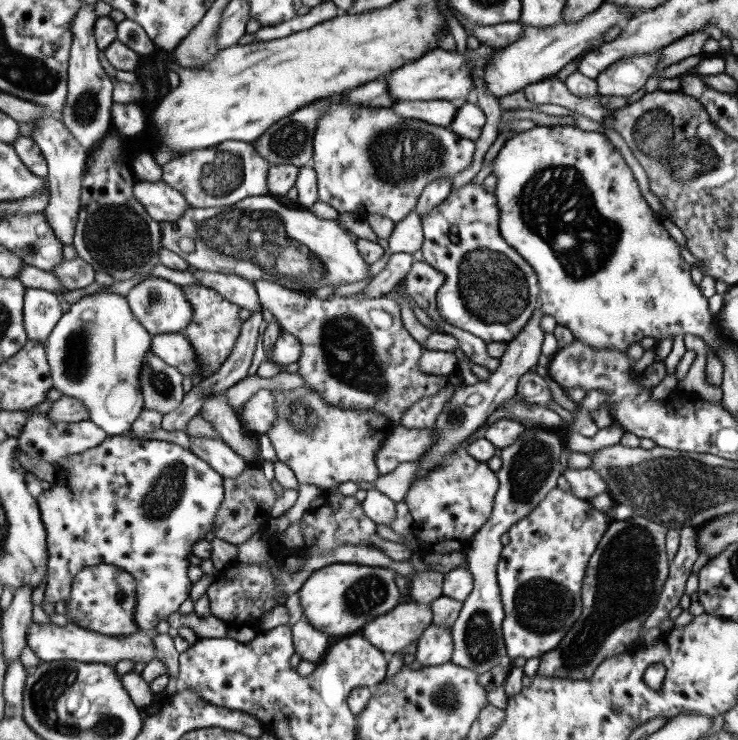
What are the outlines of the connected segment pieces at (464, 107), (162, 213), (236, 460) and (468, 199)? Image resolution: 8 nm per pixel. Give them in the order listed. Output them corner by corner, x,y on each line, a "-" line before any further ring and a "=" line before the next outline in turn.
473,100
459,103
448,129
457,136
475,141
485,124
485,115
=
134,180
131,193
140,206
143,206
146,214
157,223
174,222
190,207
181,193
161,180
=
189,438
189,452
201,458
222,479
235,478
247,467
244,459
216,438
=
470,182
463,184
459,188
450,189
449,194
445,197
445,200
441,201
439,205
433,207
429,210
422,218
420,218
421,228
422,228
422,243
421,243
421,254
422,260
425,261
429,266
435,268
437,272
442,274
442,281
437,292
435,293
436,307
438,313
445,319
445,322
452,324
454,327
460,328
465,332
471,333
477,338
481,338
483,342
509,342
517,336
517,333
523,329
523,325
527,323
527,319
531,317
533,309
537,306
538,302
538,282
533,272
533,269
523,257
519,256
509,244
503,241
501,235
499,235
499,229
497,222
499,219
499,210
496,207
495,195
492,192
487,192
481,185
473,184

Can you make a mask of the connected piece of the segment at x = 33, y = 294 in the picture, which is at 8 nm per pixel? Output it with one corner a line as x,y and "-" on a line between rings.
25,288
22,304
22,325
27,339
47,340
47,335
61,317
59,296
49,291

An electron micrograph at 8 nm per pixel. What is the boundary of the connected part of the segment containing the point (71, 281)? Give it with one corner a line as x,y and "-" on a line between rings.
77,256
73,259
62,257
59,264
55,265
50,272
59,280
59,286
63,290
75,290
85,288
95,279
95,272
82,258

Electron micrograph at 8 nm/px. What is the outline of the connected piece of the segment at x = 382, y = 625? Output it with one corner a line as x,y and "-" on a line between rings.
409,602
395,605
385,614
372,618
356,632
363,634
369,644
389,656
397,651
411,650
430,623
429,603

